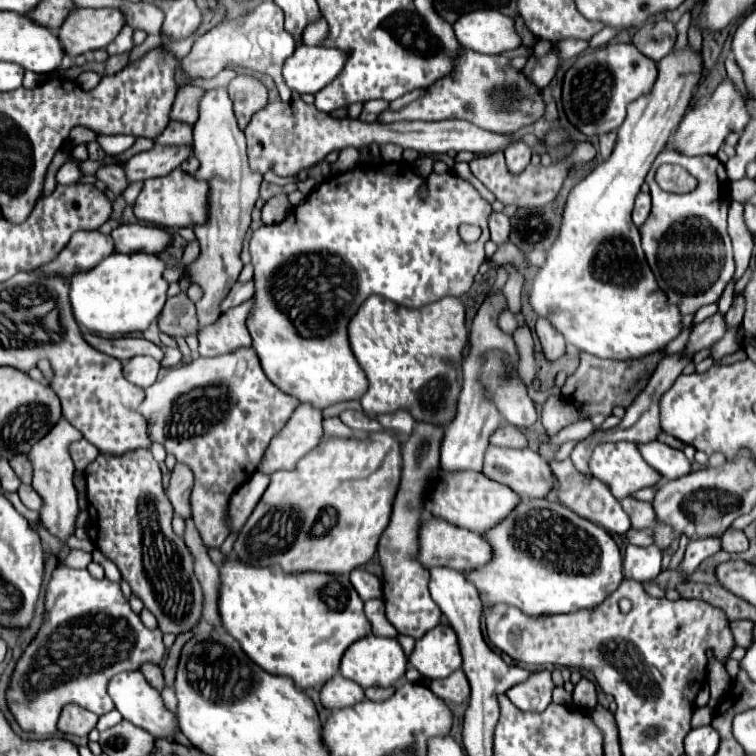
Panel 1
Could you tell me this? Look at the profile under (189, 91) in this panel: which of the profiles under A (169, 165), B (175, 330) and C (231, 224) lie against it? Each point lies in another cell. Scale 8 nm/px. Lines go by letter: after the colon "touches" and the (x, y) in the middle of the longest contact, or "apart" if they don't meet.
A: apart
B: apart
C: touches (198, 107)

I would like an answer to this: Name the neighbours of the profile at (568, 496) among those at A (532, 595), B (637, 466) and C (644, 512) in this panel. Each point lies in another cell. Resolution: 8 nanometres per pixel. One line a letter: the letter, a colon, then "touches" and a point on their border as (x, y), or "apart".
A: touches (582, 516)
B: touches (608, 487)
C: touches (626, 513)

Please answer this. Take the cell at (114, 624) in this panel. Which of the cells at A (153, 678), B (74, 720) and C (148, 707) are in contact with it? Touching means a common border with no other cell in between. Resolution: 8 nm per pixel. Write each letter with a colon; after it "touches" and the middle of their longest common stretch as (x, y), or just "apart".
A: touches (150, 663)
B: touches (79, 706)
C: touches (111, 679)

